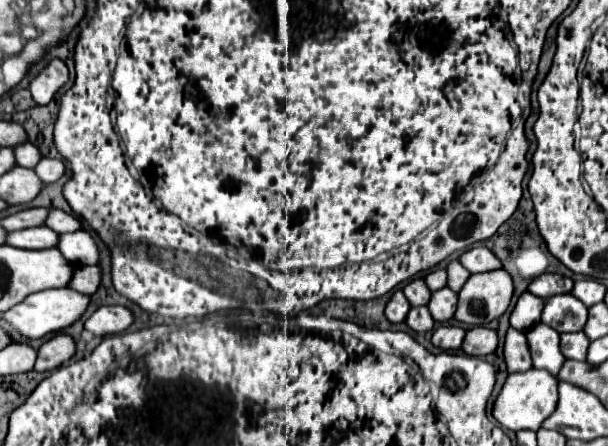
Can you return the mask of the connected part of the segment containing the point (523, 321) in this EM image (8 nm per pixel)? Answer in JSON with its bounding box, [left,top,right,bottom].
[510,292,544,332]

